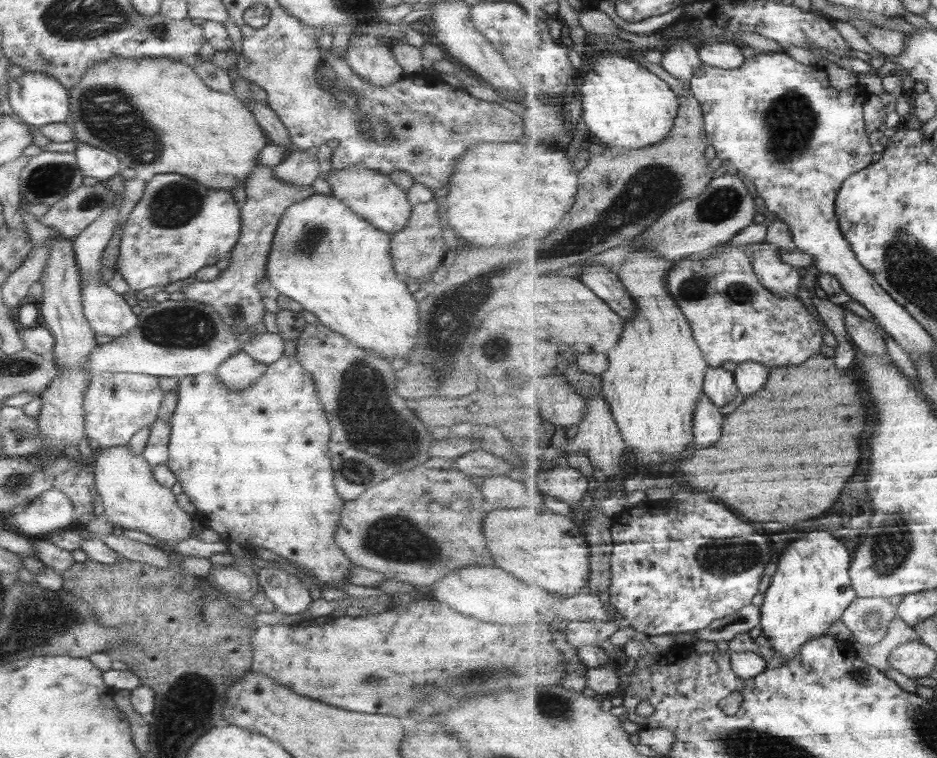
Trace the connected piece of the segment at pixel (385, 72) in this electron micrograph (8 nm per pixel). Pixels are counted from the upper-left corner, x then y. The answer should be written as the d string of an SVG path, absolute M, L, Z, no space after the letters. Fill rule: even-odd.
M357 34L347 42L344 61L353 74L375 88L389 86L404 74L395 62L389 44L384 39Z

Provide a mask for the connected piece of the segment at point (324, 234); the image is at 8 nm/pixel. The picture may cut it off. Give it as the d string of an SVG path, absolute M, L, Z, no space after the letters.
M312 193L311 196L294 202L288 206L280 216L277 228L275 229L271 247L269 247L269 255L266 262L266 279L269 284L277 290L281 296L291 298L293 302L297 302L305 312L311 312L318 323L324 326L327 330L340 334L345 340L348 340L353 346L372 352L375 356L380 356L383 360L389 362L393 358L403 358L409 362L410 352L417 344L417 330L419 326L418 304L411 297L411 293L407 291L405 283L402 282L402 277L398 277L392 267L392 262L389 255L390 235L377 230L371 226L365 219L359 218L353 211L349 210L340 200L333 198L331 195L321 195Z

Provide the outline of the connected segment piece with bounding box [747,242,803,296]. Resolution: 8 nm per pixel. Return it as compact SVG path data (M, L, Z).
M756 243L747 246L747 249L749 254L753 254L754 270L765 288L777 296L789 296L799 292L802 270L782 262L777 253L777 245Z

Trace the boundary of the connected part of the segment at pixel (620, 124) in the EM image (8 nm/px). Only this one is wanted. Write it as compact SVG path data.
M599 54L592 63L589 70L579 68L579 76L584 80L578 86L583 97L582 126L613 149L641 150L666 140L680 113L679 99L669 84L637 61L623 56Z

